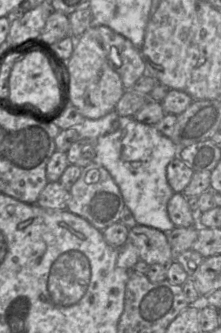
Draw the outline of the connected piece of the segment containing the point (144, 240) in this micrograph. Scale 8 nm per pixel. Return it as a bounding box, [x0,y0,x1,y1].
[128,224,174,266]

